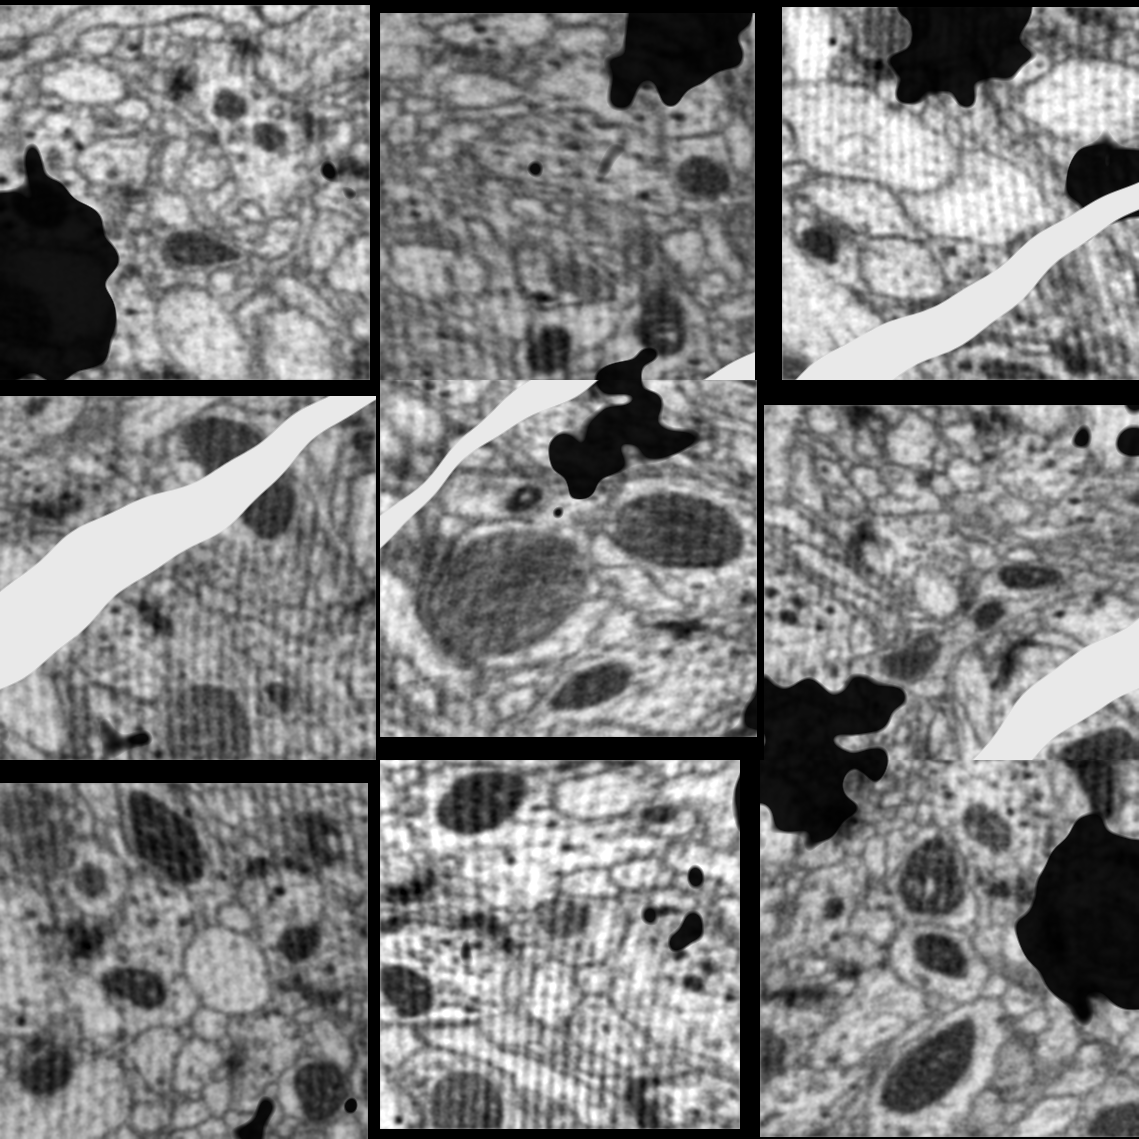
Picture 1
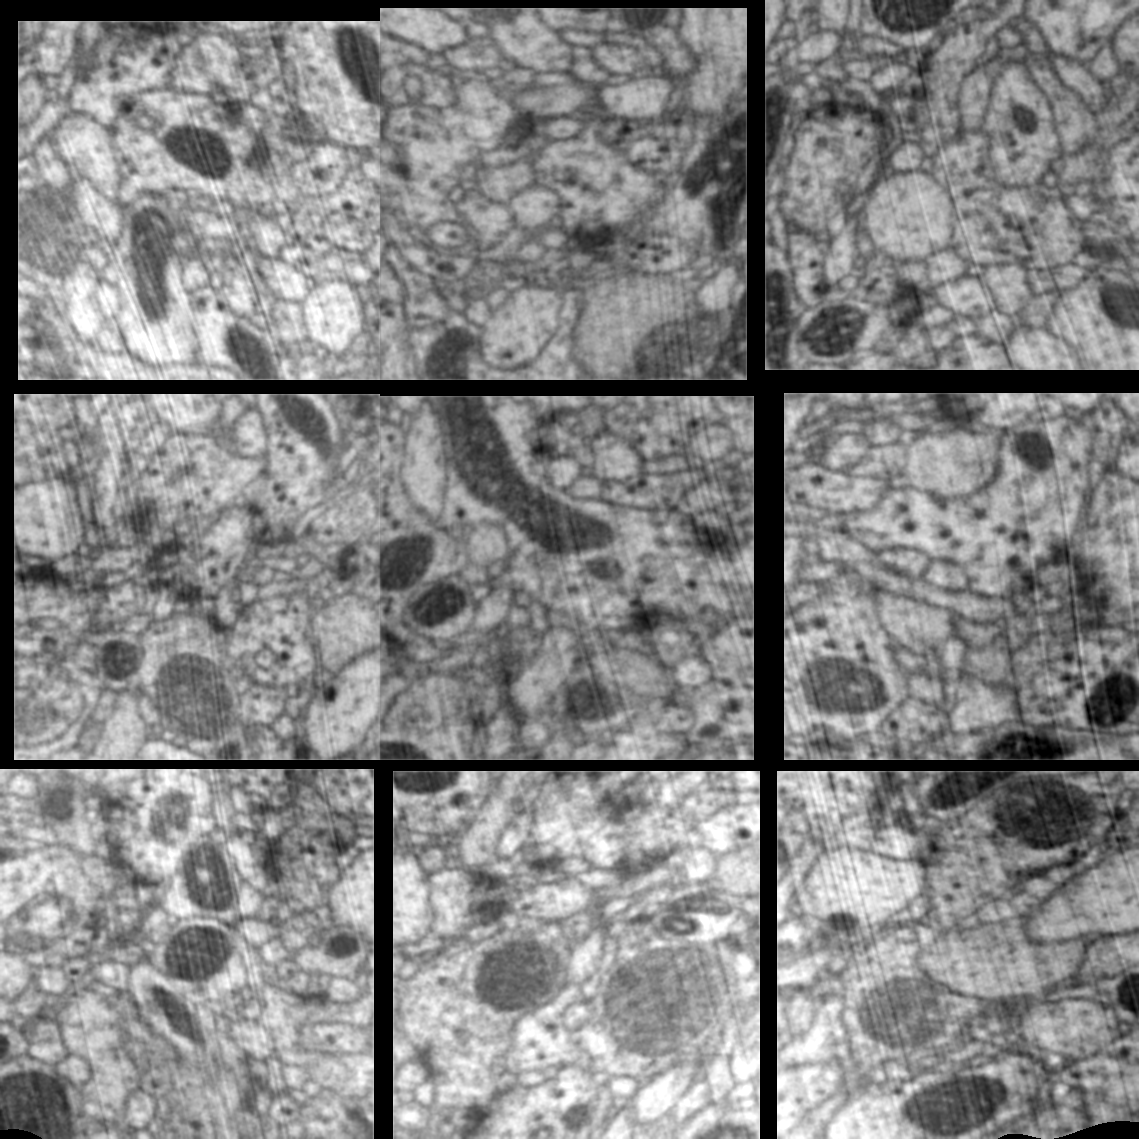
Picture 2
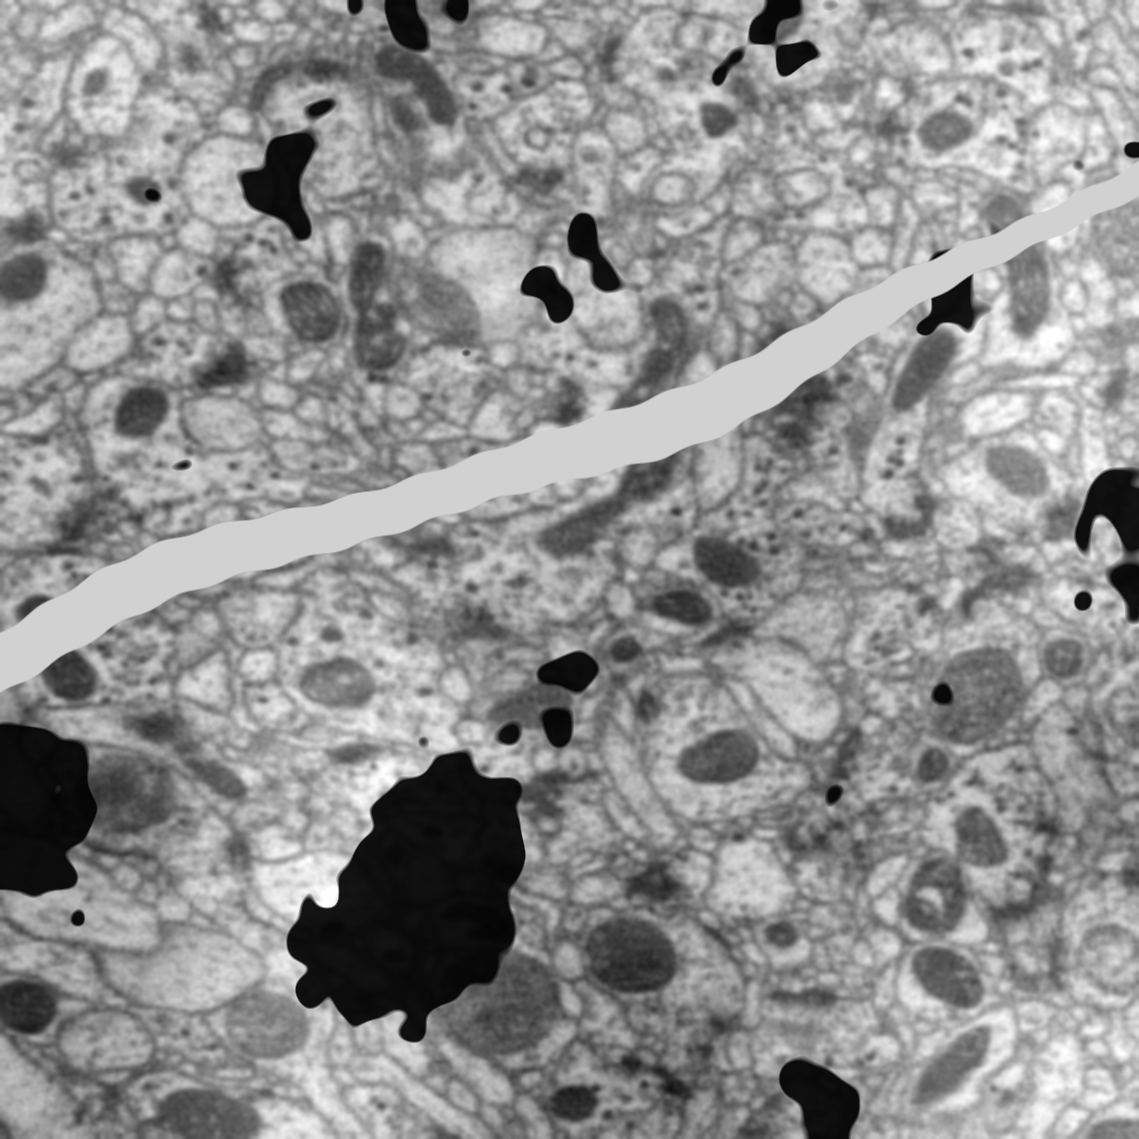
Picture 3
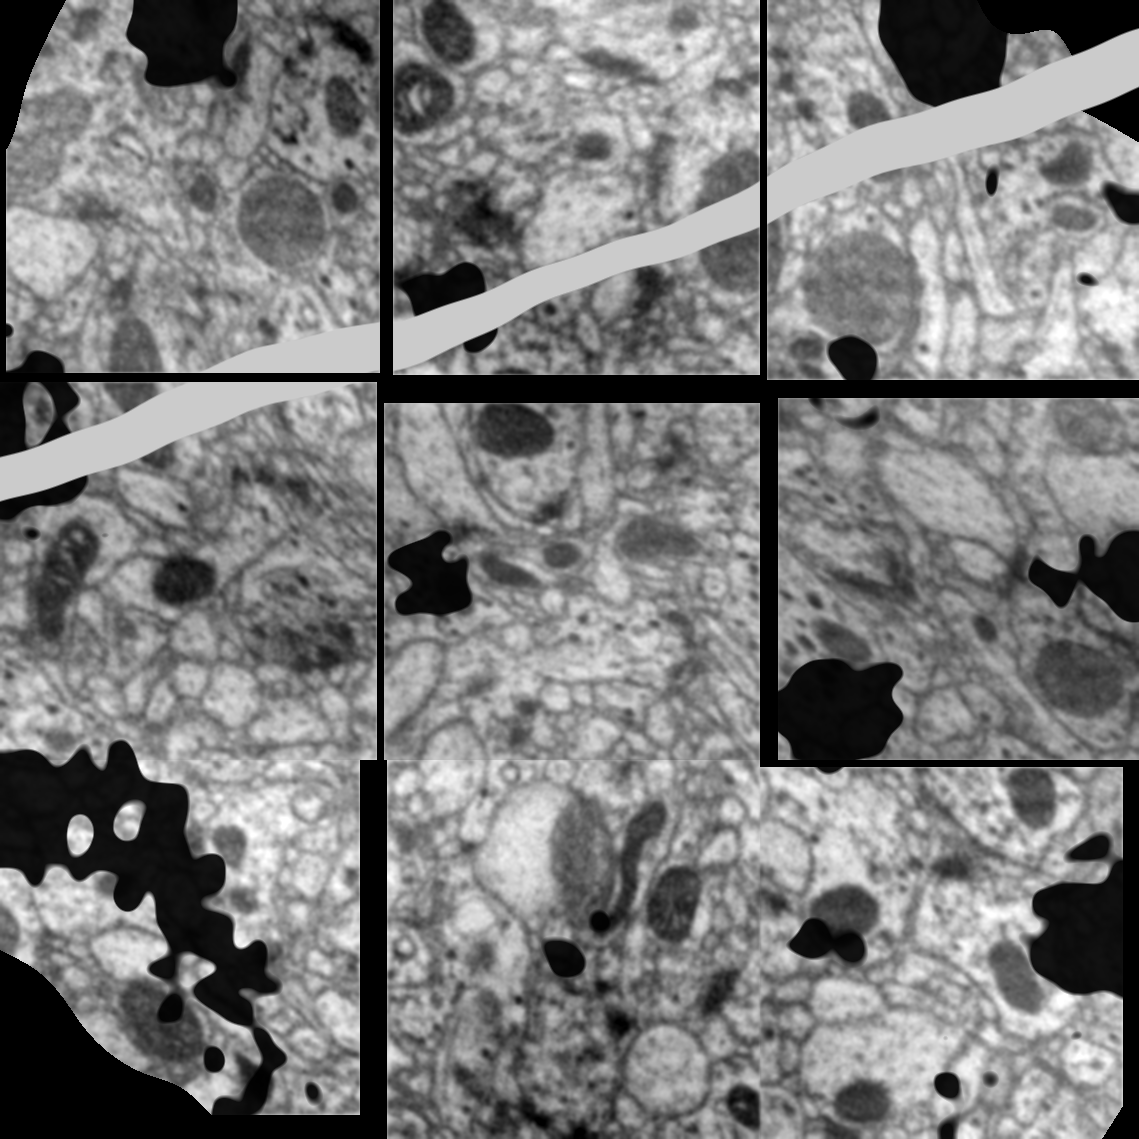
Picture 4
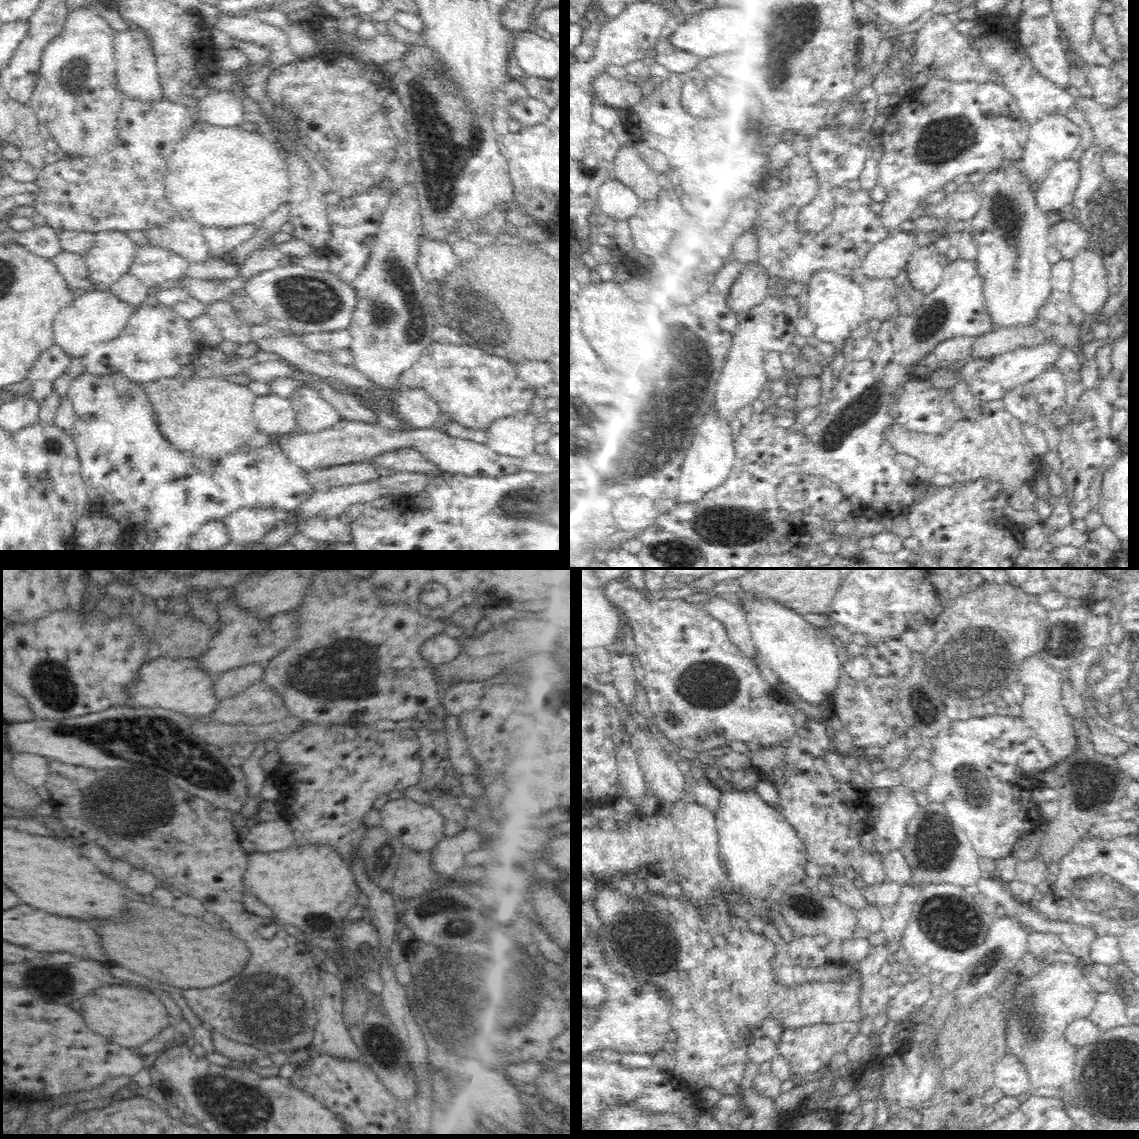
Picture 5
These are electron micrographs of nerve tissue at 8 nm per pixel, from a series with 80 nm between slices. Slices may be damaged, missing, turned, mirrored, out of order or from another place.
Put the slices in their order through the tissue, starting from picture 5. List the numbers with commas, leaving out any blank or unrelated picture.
5, 2, 3, 4, 1

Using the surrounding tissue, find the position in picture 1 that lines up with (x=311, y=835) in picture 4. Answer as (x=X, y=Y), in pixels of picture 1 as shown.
(x=225, y=193)

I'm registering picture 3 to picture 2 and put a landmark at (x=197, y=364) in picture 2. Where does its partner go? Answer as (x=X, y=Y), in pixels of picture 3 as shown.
(x=993, y=357)

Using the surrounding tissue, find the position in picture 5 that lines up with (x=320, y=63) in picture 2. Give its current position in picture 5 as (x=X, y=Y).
(x=830, y=48)

